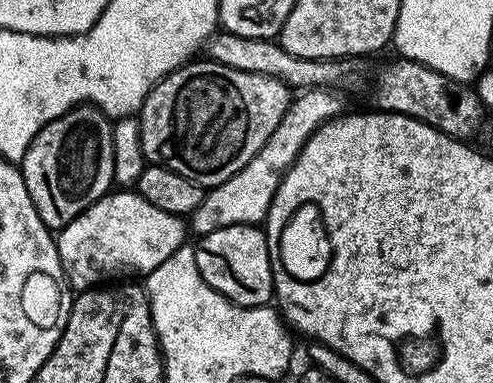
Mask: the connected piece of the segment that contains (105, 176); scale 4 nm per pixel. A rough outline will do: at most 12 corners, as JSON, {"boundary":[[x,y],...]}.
{"boundary":[[81,104],[36,133],[22,163],[59,232],[113,189],[112,132]]}

